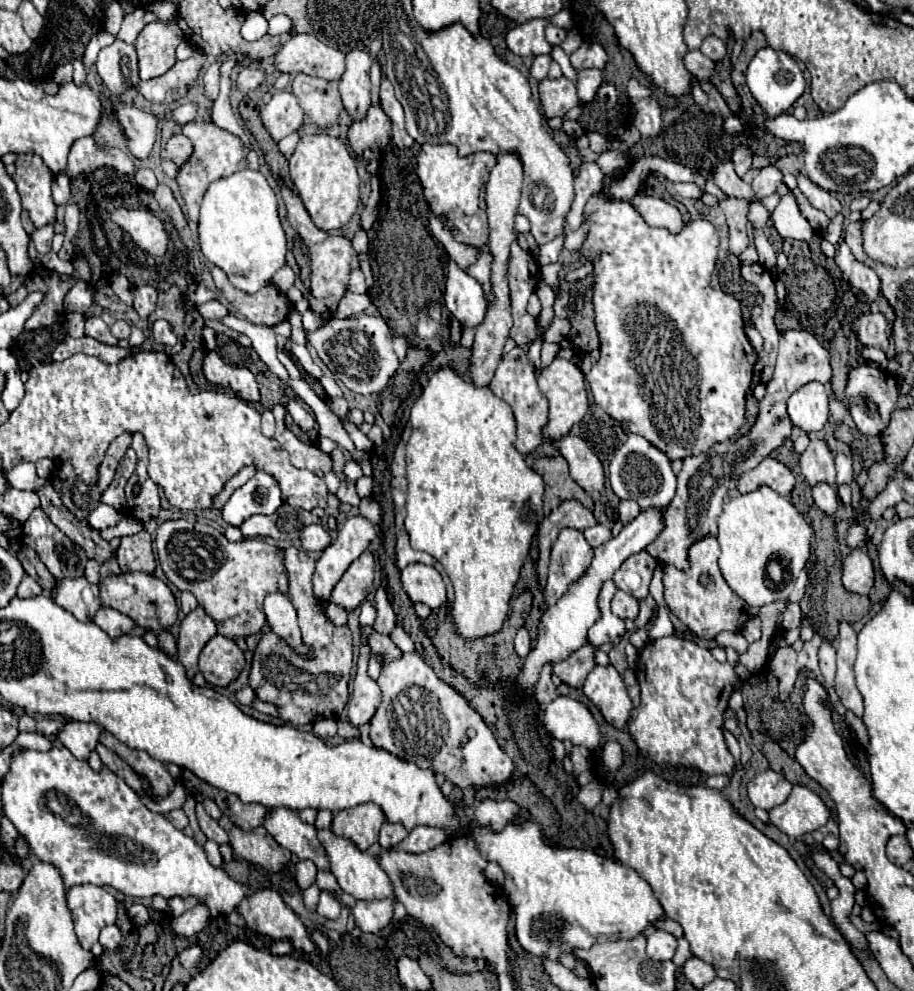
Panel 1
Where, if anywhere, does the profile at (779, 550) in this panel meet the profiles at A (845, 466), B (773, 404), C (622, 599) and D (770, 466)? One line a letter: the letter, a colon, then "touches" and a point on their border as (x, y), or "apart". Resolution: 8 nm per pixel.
A: apart
B: touches (719, 514)
C: apart
D: touches (769, 487)

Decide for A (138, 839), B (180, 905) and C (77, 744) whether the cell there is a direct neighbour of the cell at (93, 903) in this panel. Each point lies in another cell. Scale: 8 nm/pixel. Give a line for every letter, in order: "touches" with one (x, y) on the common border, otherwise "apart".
A: touches (85, 884)
B: apart
C: apart

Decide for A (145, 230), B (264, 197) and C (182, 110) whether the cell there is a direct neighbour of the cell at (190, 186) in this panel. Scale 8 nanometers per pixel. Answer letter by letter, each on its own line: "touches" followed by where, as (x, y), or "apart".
A: apart
B: touches (209, 185)
C: touches (191, 121)

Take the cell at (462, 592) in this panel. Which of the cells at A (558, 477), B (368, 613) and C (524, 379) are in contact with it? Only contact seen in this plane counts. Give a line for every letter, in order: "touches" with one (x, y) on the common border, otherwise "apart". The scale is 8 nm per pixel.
A: touches (542, 480)
B: apart
C: touches (513, 415)

